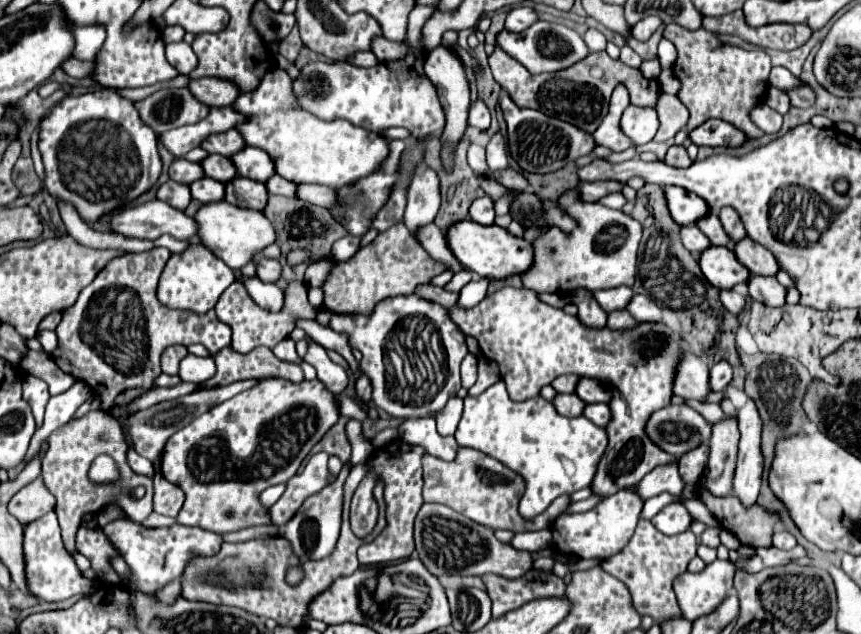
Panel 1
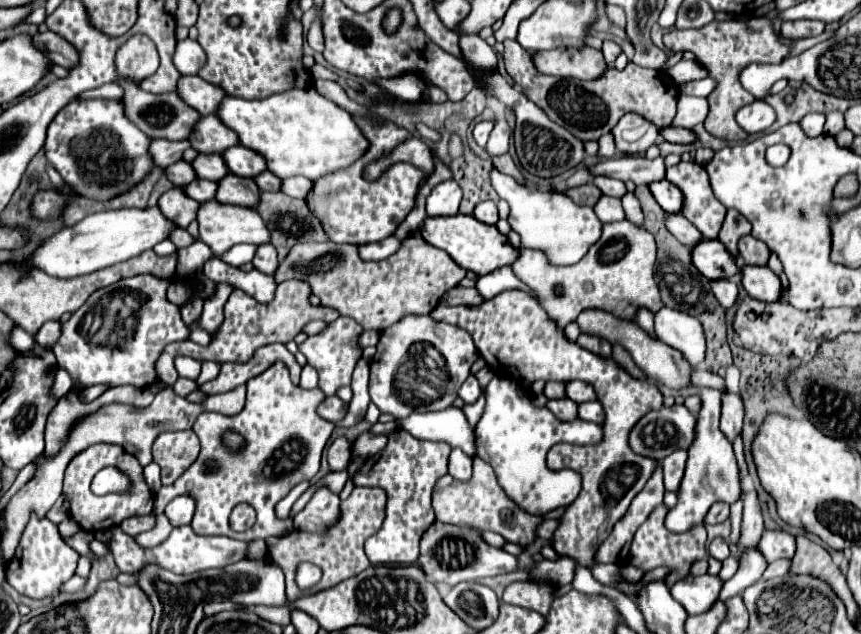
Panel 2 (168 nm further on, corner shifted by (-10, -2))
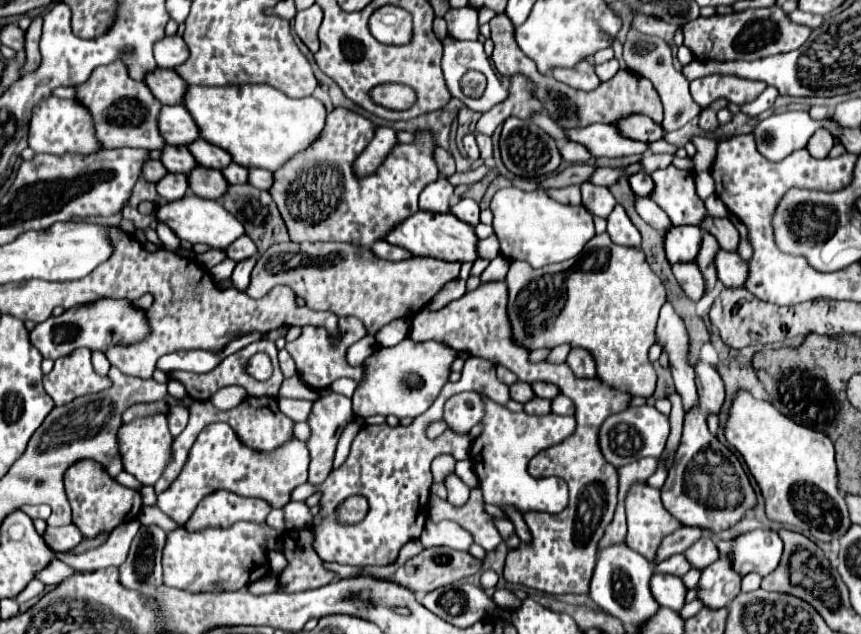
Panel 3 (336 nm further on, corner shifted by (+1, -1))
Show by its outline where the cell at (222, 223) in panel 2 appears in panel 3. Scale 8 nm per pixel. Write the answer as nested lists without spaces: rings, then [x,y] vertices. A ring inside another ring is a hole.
[[[188,193],[186,197],[182,197],[178,201],[162,203],[156,209],[156,221],[166,223],[176,233],[176,237],[182,241],[190,241],[192,245],[206,243],[214,249],[226,249],[226,245],[230,245],[232,241],[236,241],[238,237],[244,235],[242,223],[236,217],[230,217],[230,213],[226,213],[226,209],[222,209],[222,205],[218,205],[218,201],[202,199],[192,193]]]

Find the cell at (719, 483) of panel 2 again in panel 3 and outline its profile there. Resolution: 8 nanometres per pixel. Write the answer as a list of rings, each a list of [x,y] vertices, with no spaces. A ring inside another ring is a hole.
[[[694,407],[690,413],[686,413],[682,441],[662,487],[664,509],[686,527],[724,531],[734,527],[746,515],[746,511],[756,507],[756,503],[756,493],[742,463],[708,431],[706,417],[698,411],[698,407]]]

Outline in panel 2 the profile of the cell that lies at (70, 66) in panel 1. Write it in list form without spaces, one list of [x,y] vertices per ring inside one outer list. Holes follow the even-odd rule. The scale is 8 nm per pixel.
[[[47,30],[37,34],[37,42],[41,42],[41,46],[45,46],[49,50],[49,56],[53,56],[53,62],[71,70],[79,64],[79,50],[67,42],[63,36]]]

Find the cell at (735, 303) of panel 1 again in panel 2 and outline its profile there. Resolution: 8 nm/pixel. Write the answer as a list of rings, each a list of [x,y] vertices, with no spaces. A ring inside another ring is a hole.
[[[731,280],[711,282],[711,290],[713,290],[713,294],[717,296],[717,300],[721,302],[723,308],[731,308],[731,306],[737,302],[739,290],[737,290],[737,286],[735,286]]]

